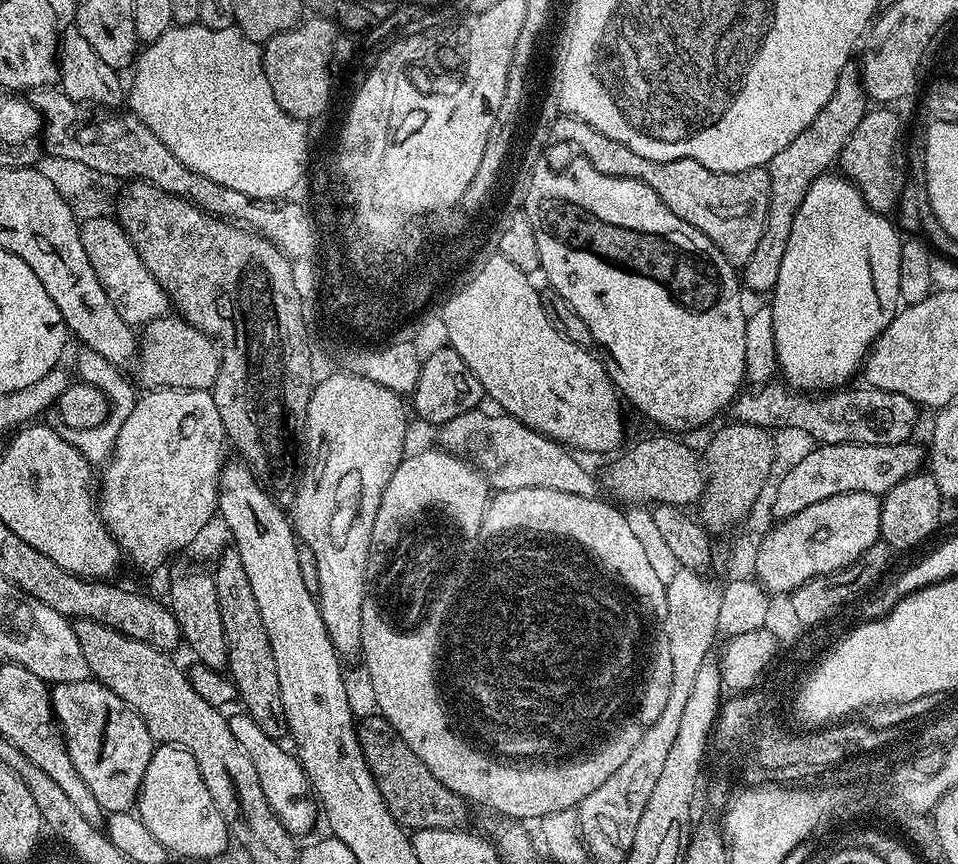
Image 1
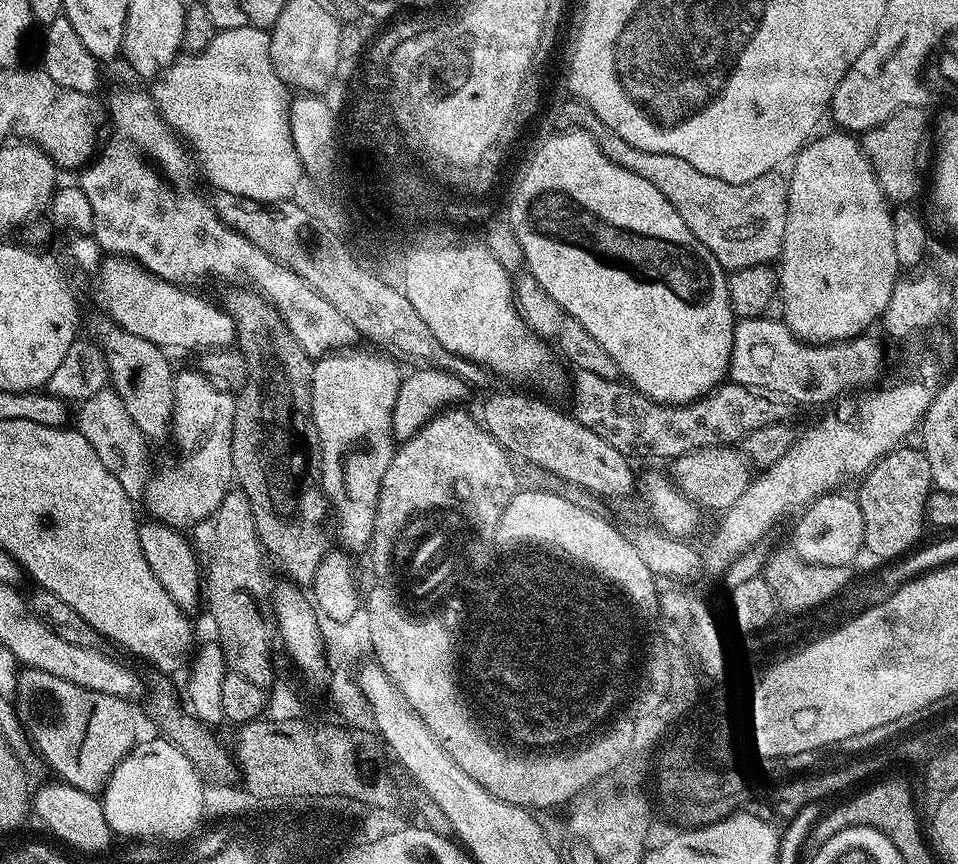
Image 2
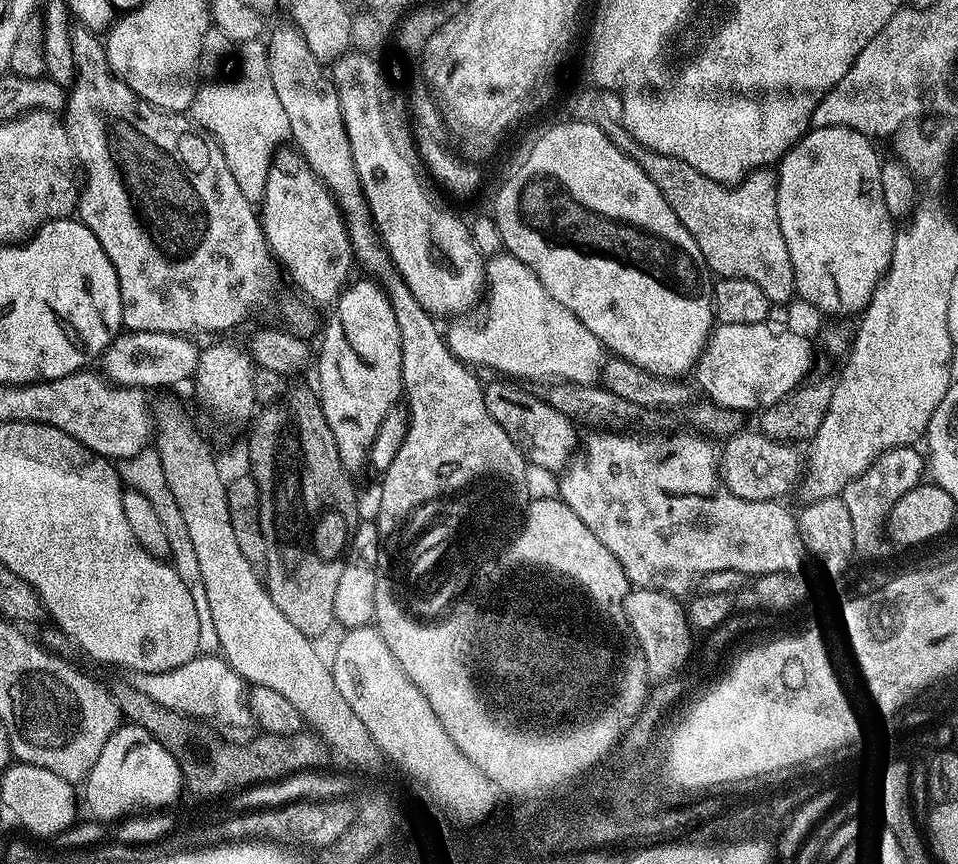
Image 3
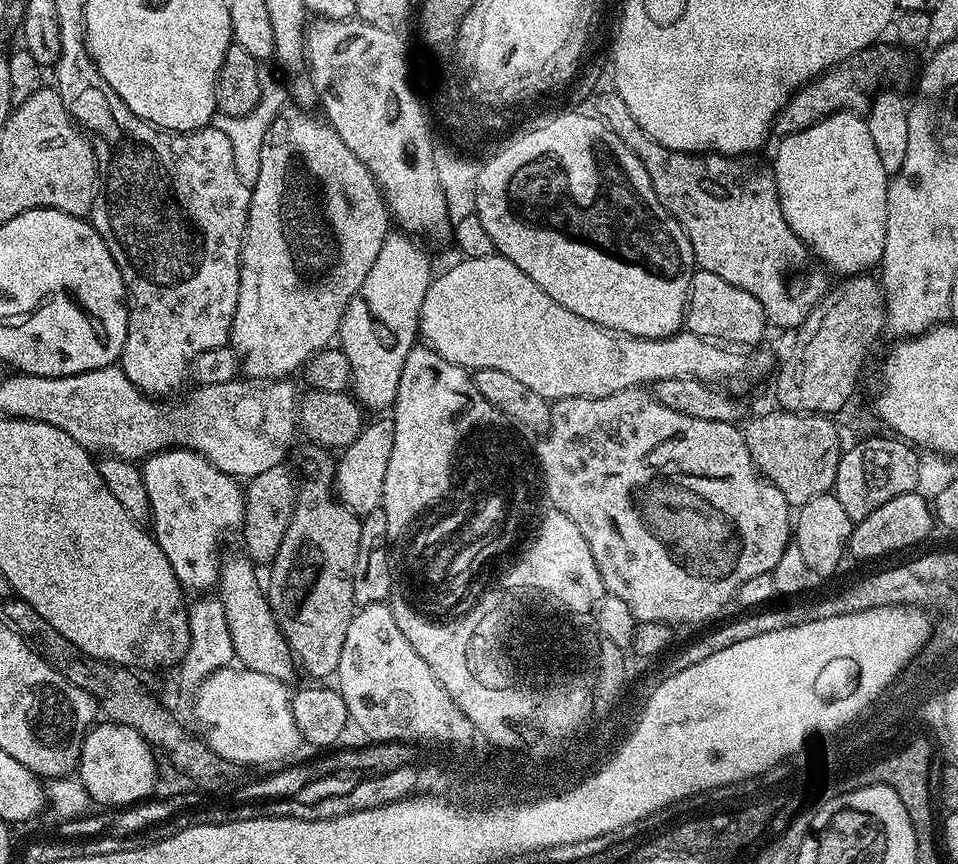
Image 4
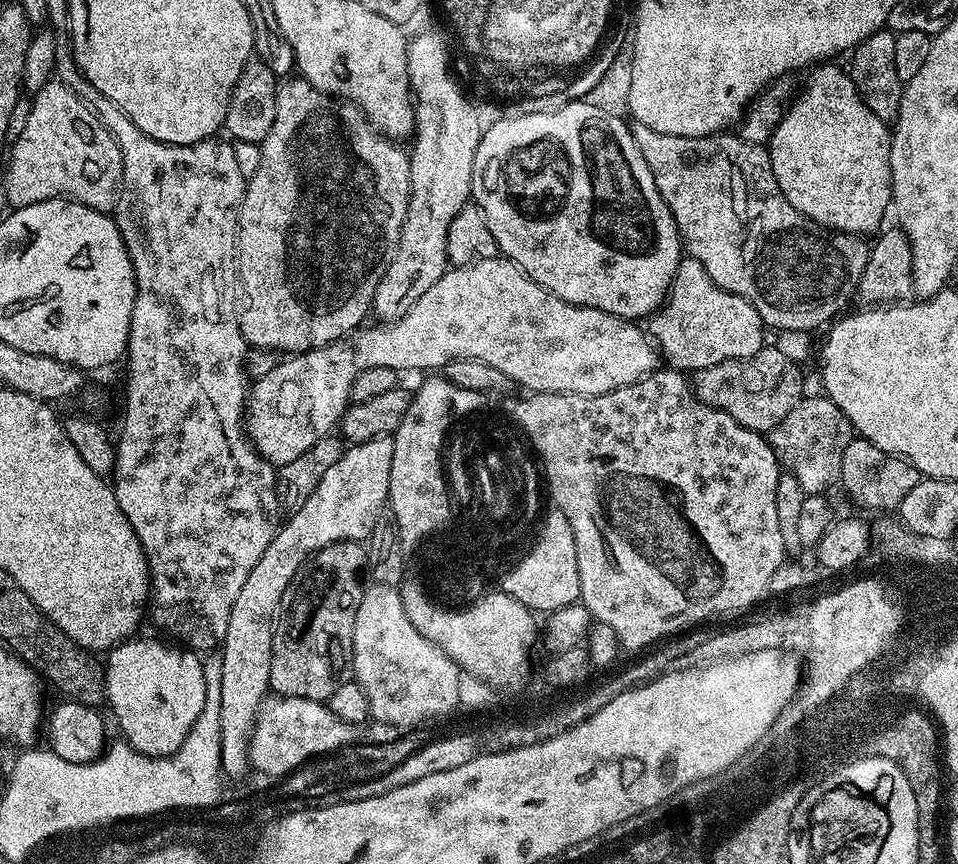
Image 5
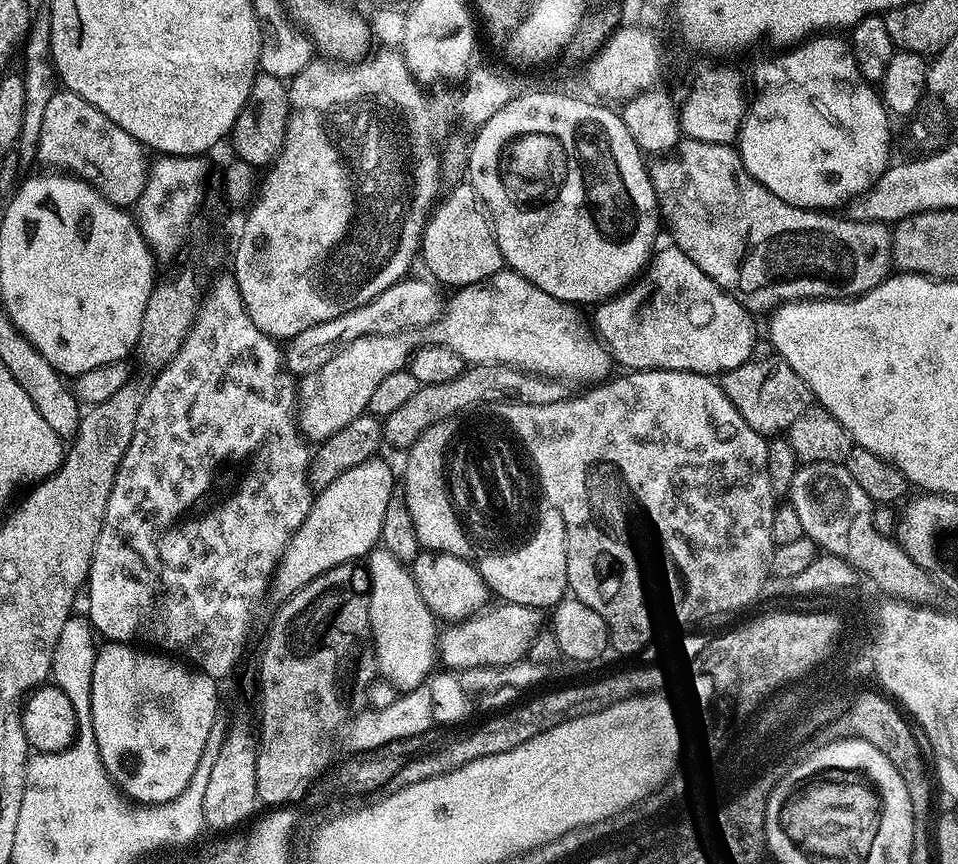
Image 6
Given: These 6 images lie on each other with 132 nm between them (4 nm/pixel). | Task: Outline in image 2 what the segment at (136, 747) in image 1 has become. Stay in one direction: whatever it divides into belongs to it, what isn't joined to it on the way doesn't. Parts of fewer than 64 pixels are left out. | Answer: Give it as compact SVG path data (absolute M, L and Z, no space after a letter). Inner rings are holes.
M24 668L17 675L14 703L20 726L28 733L29 741L42 757L43 763L47 767L49 764L60 775L57 777L63 783L72 784L83 792L99 793L114 766L138 740L136 720L128 709L131 708L129 701L119 700L117 696L110 694L98 694L94 690L86 690L74 682L66 682L66 678L54 678L54 674L46 674L37 668Z

